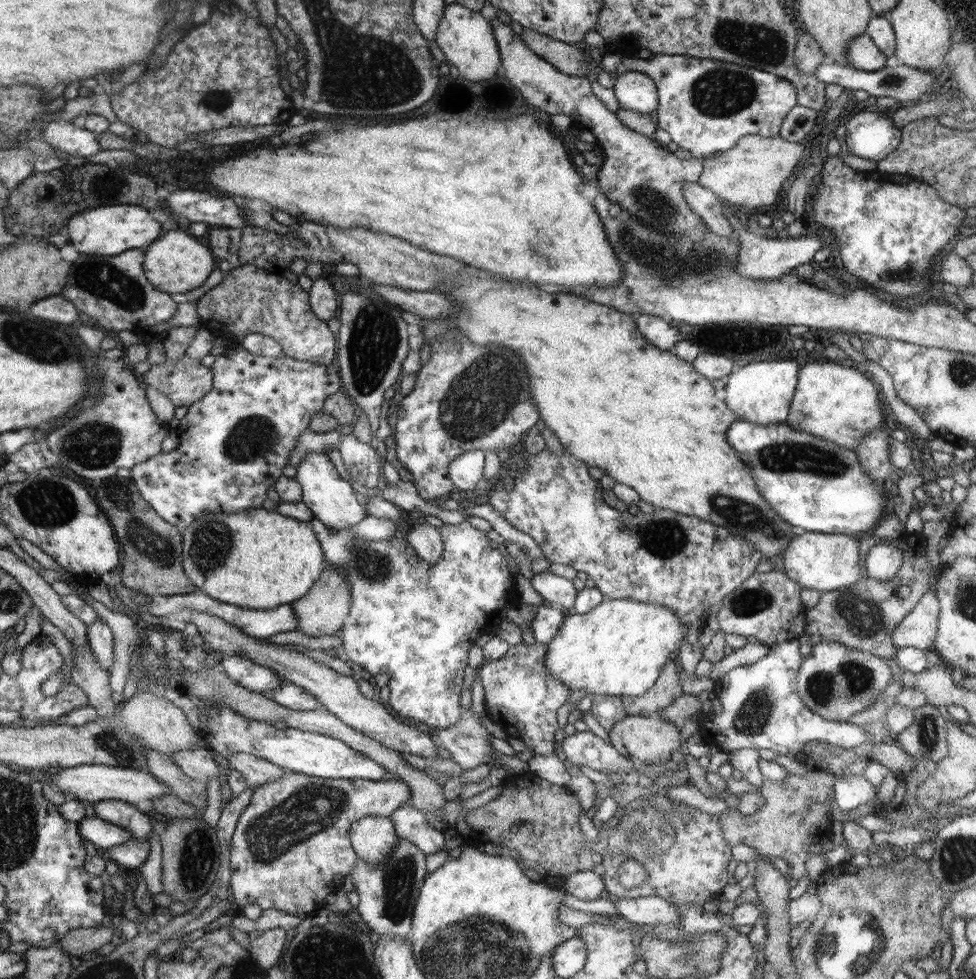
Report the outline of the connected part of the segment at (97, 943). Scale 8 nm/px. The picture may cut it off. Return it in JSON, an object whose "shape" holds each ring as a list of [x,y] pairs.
{"shape":[[[107,925],[90,928],[75,928],[57,940],[59,944],[74,959],[85,952],[92,952],[110,941],[111,930]]]}

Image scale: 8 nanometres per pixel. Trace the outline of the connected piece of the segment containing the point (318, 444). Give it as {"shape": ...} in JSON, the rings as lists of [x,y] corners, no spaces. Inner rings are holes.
{"shape":[[[341,426],[330,432],[317,433],[309,428],[301,436],[295,450],[291,451],[290,466],[297,467],[308,454],[327,454],[329,448],[337,447],[340,443]]]}

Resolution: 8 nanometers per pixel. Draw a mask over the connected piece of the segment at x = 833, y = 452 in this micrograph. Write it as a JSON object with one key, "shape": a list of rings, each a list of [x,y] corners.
{"shape":[[[736,420],[728,427],[726,440],[739,453],[743,462],[750,465],[757,489],[770,504],[770,508],[779,518],[798,530],[855,536],[857,532],[864,532],[882,520],[886,499],[880,491],[884,491],[885,485],[874,482],[864,472],[854,450],[840,448],[837,444],[816,438],[807,432],[794,430],[786,422],[760,426]]]}

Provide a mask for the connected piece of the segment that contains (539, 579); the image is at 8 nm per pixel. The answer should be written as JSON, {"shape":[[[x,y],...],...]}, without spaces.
{"shape":[[[542,572],[534,574],[530,583],[544,601],[554,604],[555,607],[567,611],[574,606],[574,598],[578,592],[567,578],[556,576],[552,572]]]}

